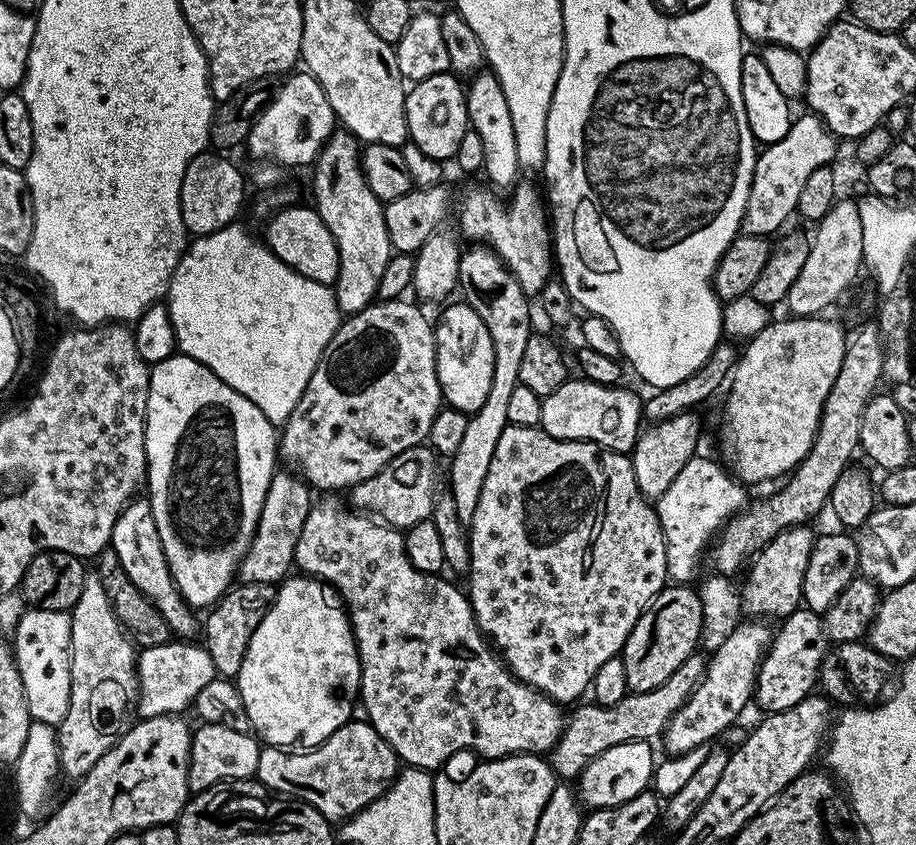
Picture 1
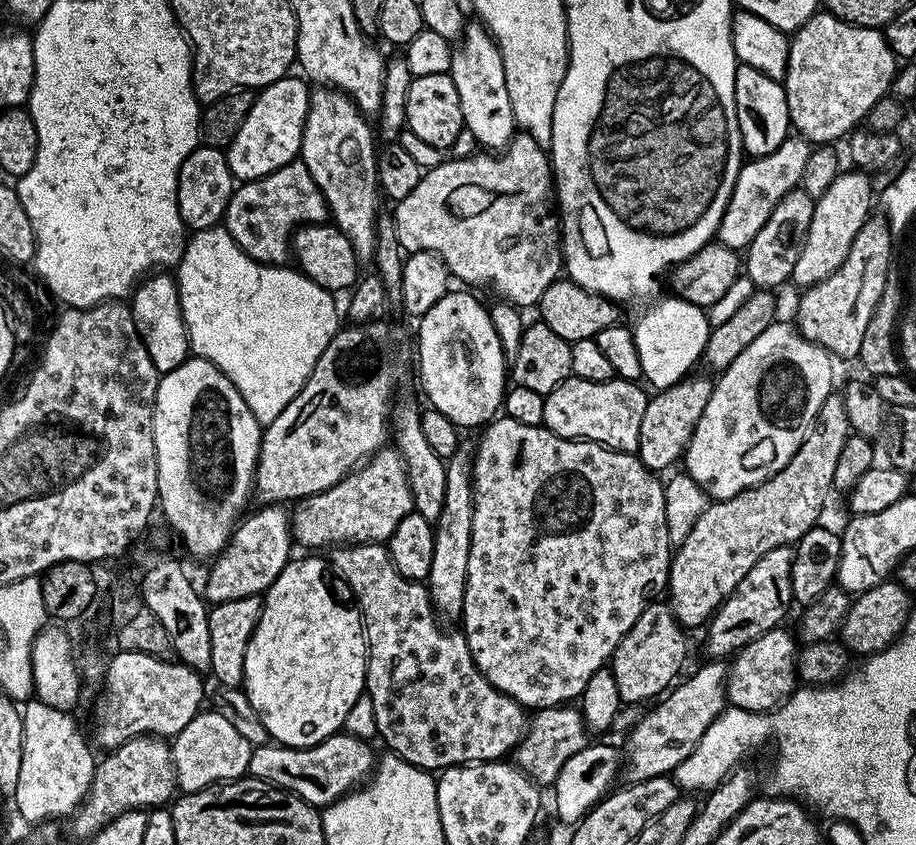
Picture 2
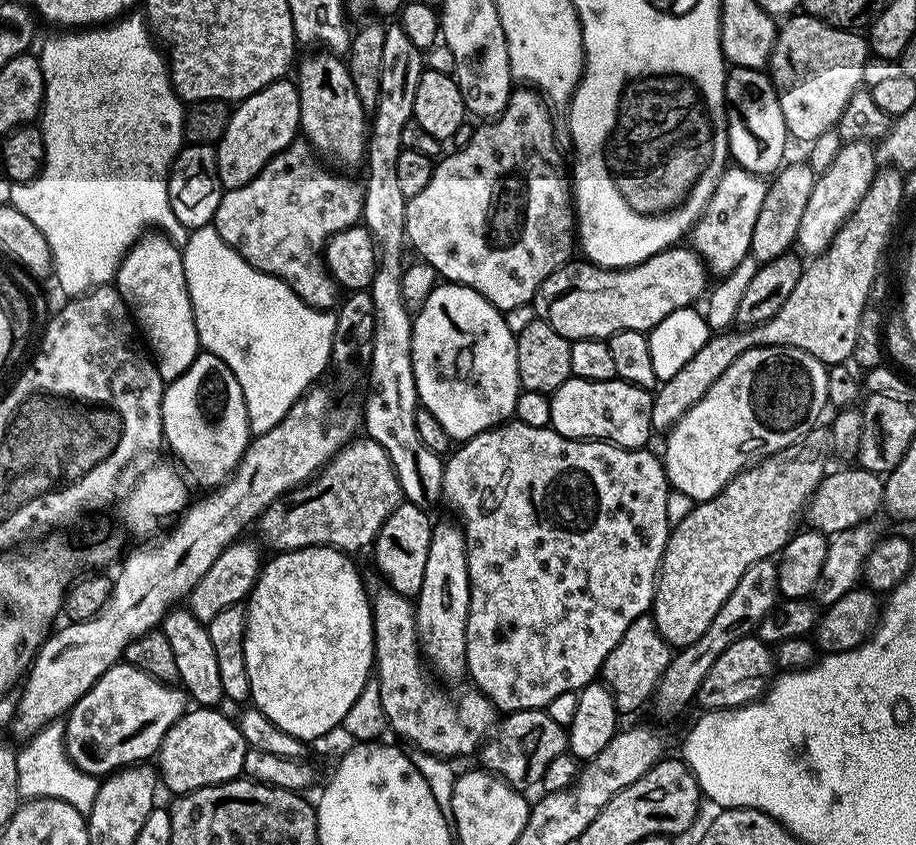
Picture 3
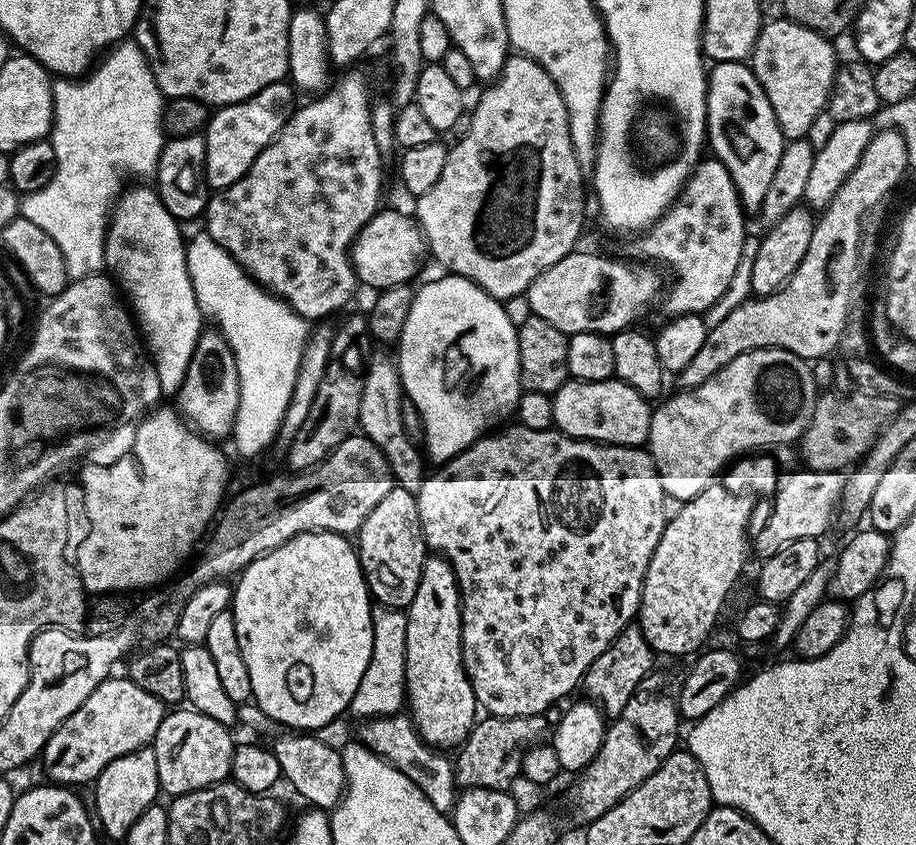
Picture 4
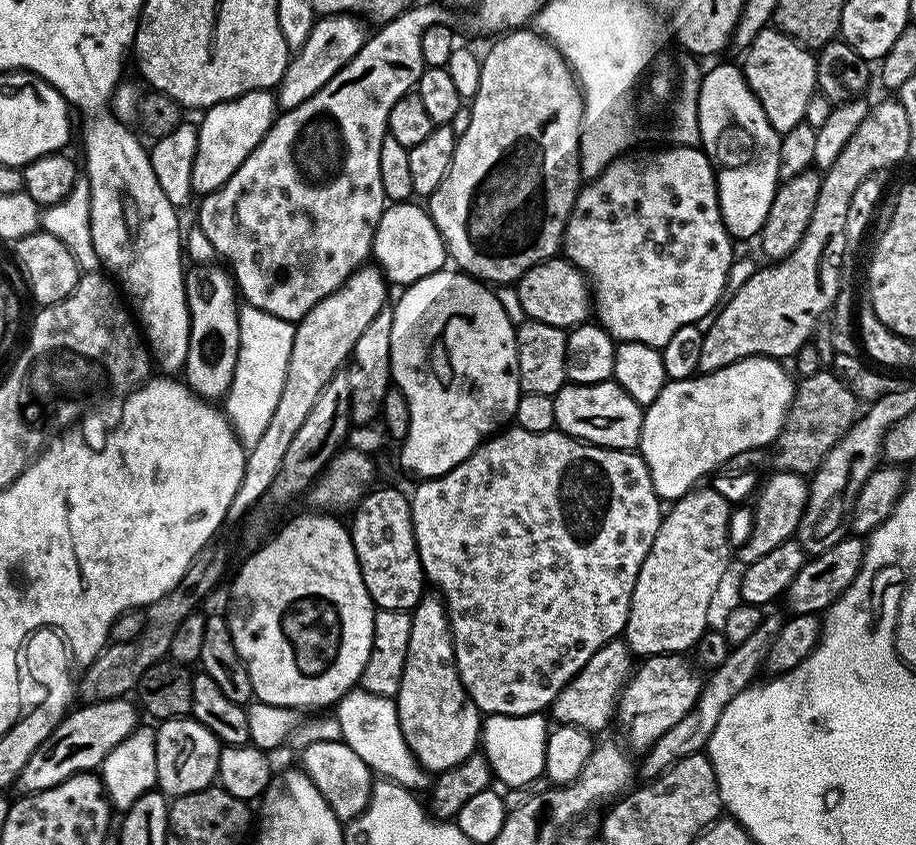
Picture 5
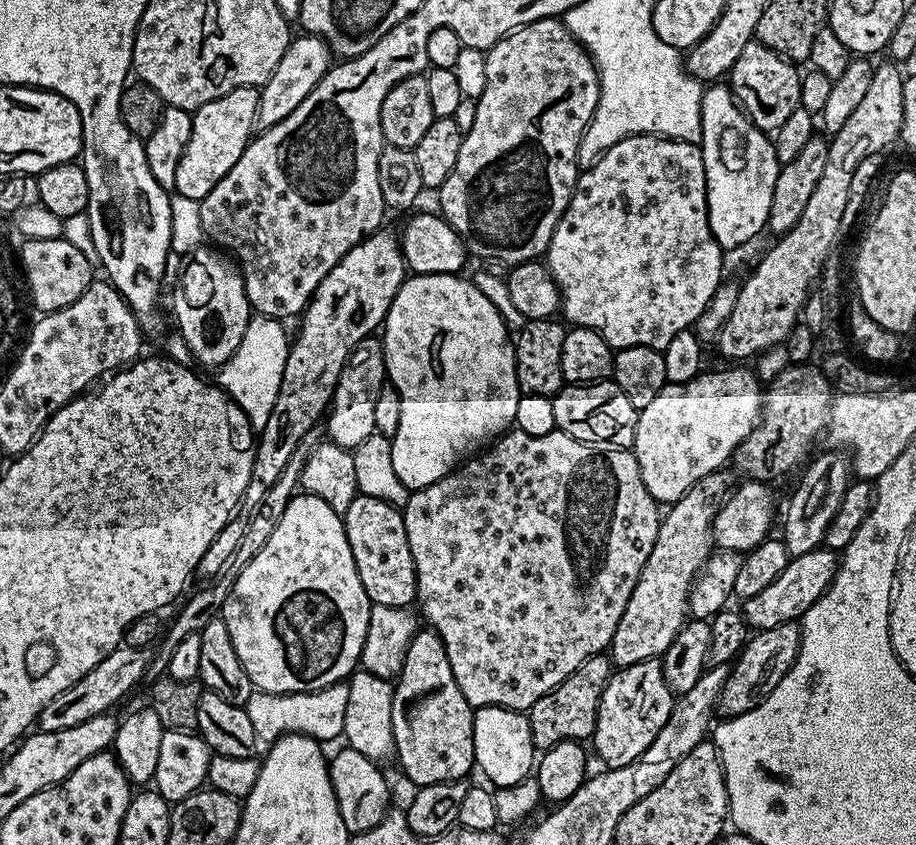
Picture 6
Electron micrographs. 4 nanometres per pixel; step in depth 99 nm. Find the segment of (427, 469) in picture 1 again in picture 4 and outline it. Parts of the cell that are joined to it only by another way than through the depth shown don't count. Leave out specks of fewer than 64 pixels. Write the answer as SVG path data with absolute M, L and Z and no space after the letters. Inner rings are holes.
M363 434L347 436L317 468L287 475L276 476L265 484L252 484L223 505L207 537L208 553L189 570L180 588L181 597L187 598L201 584L235 577L250 562L298 534L336 532L351 537L359 533L370 510L394 487L392 471L382 450Z

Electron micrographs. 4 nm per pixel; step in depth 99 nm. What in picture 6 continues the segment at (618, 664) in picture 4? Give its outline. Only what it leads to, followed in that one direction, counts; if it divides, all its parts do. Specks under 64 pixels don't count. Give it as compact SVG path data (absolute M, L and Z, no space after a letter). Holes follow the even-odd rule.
M607 655L591 656L574 670L557 688L550 690L534 706L528 709L528 725L532 735L532 746L536 750L547 750L558 746L558 742L574 740L591 741L596 729L600 695L606 690L614 671L614 665Z

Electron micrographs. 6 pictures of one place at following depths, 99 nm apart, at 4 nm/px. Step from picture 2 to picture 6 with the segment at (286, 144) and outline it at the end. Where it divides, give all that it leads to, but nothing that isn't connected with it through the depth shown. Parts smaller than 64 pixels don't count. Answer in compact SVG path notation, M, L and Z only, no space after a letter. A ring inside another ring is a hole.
M235 88L192 113L190 142L186 142L186 150L178 162L178 174L174 174L175 195L202 201L226 174L230 174L230 166L242 158L242 150L246 150L254 135L259 101L260 93L256 88Z

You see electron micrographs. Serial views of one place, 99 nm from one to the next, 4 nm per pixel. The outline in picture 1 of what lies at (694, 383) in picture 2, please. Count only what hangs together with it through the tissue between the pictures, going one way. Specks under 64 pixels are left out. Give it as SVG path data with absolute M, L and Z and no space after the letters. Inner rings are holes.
M689 410L680 414L674 414L672 418L666 418L657 424L648 424L636 439L636 445L632 447L630 459L634 466L634 478L638 478L638 490L648 499L655 502L670 487L670 482L678 478L682 466L690 462L697 455L700 444L700 424L696 421L697 413Z

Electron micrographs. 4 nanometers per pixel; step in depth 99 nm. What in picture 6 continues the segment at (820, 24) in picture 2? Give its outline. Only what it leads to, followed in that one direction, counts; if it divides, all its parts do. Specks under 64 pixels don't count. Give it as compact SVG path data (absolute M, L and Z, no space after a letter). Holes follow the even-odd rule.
M755 38L746 46L746 50L742 50L738 62L734 62L730 73L732 95L736 97L736 102L744 113L754 122L754 126L758 126L763 132L775 133L776 129L782 126L782 122L786 122L786 118L790 118L790 114L794 114L794 110L800 107L801 73L796 72L796 68L797 65L793 61L785 60L774 50L762 46Z

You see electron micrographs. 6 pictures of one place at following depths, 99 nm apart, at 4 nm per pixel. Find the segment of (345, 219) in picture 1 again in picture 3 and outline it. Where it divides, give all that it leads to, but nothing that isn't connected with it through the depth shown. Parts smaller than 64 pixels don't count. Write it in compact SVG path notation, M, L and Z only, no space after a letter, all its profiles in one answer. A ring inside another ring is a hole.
M323 50L313 53L294 68L300 99L300 132L333 169L348 170L344 168L356 168L359 164L361 167L366 160L369 125L362 102L358 102L358 90L354 90L354 78L350 78L348 65L339 55Z

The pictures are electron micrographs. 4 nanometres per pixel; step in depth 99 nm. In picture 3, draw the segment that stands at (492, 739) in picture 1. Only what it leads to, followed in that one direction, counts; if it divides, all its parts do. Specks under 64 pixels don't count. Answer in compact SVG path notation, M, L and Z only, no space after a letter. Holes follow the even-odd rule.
M373 587L370 592L372 646L374 679L381 691L387 727L396 731L405 740L405 745L413 744L412 748L417 752L429 752L443 758L468 756L471 752L473 755L496 727L498 709L475 687L468 686L465 692L456 692L453 696L439 688L444 686L434 679L422 655L416 633L415 603L390 587L379 587Z

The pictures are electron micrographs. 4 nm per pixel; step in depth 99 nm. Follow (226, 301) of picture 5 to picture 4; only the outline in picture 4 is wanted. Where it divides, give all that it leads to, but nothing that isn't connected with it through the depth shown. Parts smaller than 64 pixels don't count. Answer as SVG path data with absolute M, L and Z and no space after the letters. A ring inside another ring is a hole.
M219 330L201 331L190 358L190 370L178 393L178 411L195 431L205 438L227 437L232 430L232 423L238 410L240 383L238 366L226 338Z

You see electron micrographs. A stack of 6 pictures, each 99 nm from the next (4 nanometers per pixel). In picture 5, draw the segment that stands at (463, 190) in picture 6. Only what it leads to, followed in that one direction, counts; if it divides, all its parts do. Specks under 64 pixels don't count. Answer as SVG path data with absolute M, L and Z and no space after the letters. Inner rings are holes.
M522 27L503 33L497 40L500 41L488 53L483 53L480 61L478 90L470 100L472 110L470 127L467 128L466 134L458 137L454 150L454 162L450 162L450 170L446 178L442 178L442 186L438 186L438 190L434 190L434 194L427 197L426 207L434 226L438 226L438 234L442 234L449 261L459 271L492 286L508 286L519 280L522 274L526 274L530 266L543 260L551 260L561 251L564 227L568 221L568 215L572 213L576 193L582 187L580 127L584 117L584 96L580 93L580 83L576 81L576 75L572 72L572 67L566 62L564 55L539 32Z

